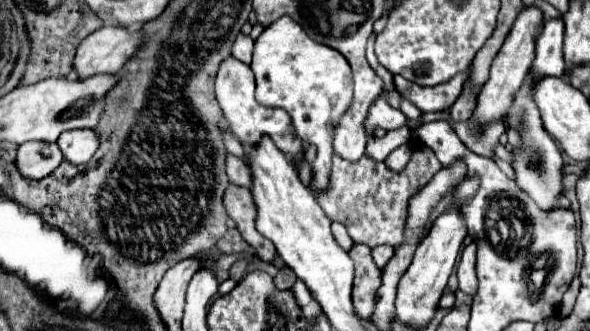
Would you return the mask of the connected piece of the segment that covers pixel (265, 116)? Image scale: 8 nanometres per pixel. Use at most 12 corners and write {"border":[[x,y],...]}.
{"border":[[233,56],[215,80],[243,146],[269,136],[295,170],[305,158],[285,110],[255,100],[255,76]]}

